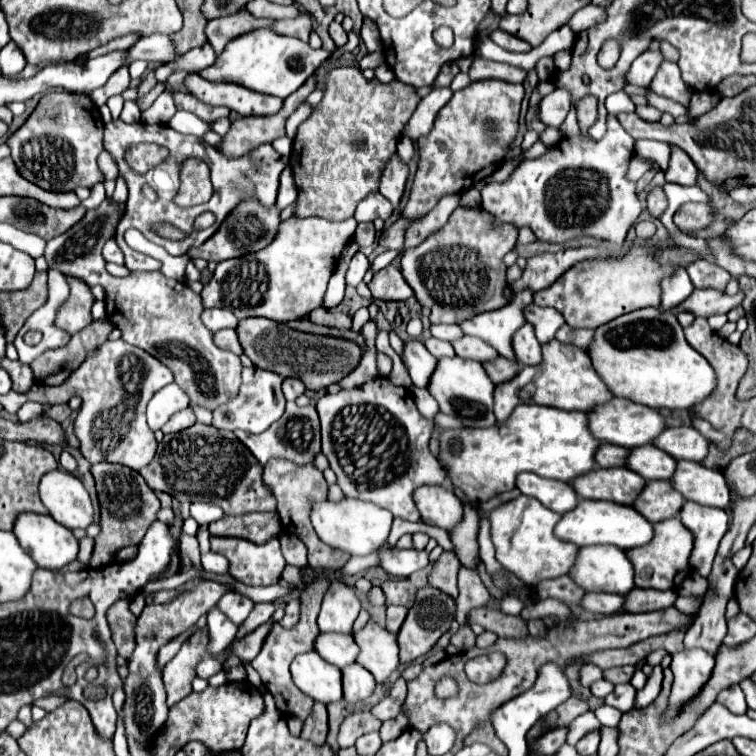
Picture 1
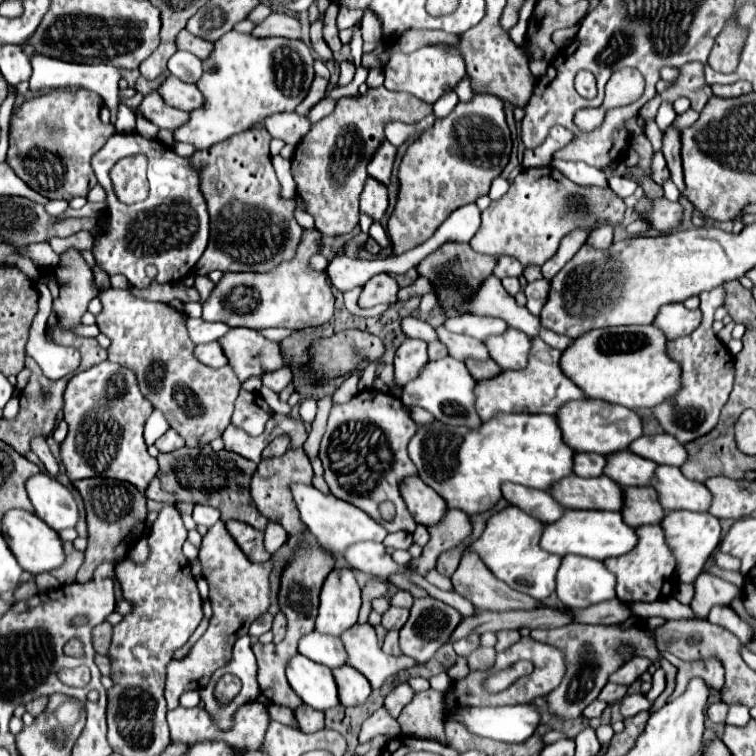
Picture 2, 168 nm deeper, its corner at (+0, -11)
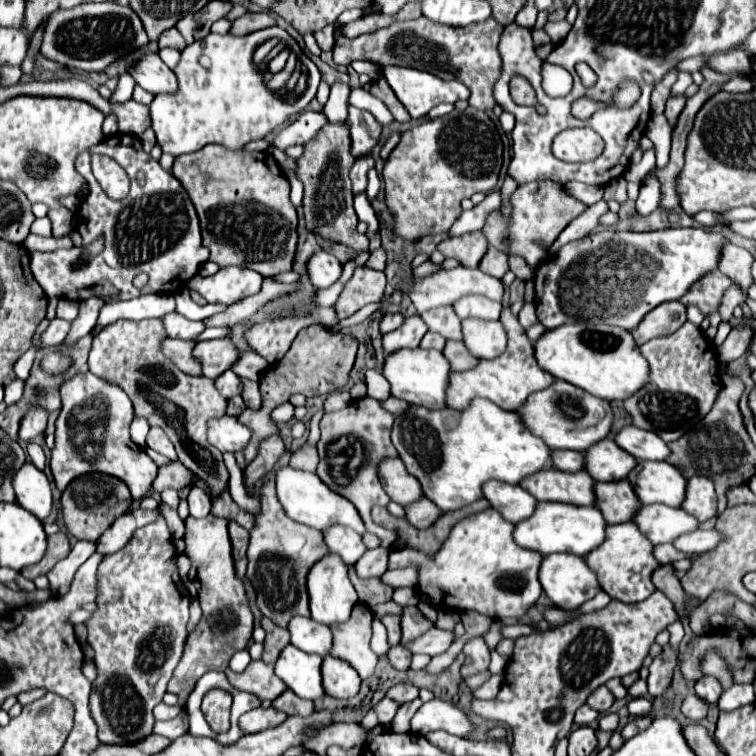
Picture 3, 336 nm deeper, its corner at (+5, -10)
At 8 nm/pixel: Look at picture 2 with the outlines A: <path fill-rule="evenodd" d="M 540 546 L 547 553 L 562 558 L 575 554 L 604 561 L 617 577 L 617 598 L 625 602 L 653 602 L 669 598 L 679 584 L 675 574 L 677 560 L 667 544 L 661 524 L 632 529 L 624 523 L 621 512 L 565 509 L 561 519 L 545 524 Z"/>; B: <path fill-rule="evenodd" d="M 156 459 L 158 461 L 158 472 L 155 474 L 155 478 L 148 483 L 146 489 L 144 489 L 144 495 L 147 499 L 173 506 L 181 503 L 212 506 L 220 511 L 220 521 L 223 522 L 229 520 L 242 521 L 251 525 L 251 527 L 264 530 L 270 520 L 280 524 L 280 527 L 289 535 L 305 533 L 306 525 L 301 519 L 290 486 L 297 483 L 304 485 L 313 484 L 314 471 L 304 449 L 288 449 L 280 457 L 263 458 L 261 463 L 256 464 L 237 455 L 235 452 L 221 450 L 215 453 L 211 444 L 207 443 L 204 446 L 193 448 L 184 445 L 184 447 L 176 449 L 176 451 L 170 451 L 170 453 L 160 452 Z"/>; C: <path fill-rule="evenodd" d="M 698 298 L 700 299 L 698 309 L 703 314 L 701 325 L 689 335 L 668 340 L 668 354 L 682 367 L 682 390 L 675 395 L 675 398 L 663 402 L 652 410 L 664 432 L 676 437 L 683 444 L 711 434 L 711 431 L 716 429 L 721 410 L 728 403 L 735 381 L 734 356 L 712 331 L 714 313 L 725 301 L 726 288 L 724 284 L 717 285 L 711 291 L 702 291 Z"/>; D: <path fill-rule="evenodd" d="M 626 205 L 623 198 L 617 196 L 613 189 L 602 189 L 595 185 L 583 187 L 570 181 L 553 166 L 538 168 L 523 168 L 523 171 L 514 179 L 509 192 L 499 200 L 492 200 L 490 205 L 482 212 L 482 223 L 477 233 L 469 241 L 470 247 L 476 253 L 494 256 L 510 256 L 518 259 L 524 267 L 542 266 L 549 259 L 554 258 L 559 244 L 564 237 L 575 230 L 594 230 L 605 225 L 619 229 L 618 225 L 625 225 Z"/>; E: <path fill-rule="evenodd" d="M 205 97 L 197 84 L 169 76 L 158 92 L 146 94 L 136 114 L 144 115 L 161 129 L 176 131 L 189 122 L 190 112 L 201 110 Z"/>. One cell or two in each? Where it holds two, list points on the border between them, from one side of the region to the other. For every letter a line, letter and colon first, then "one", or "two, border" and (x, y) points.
A: two, border (636, 530), (637, 541), (632, 550), (625, 554), (607, 558), (604, 561)
B: two, border (258, 464), (249, 483), (249, 492), (253, 504), (268, 520)
C: one
D: one
E: two, border (159, 92), (160, 96), (169, 104), (189, 112)

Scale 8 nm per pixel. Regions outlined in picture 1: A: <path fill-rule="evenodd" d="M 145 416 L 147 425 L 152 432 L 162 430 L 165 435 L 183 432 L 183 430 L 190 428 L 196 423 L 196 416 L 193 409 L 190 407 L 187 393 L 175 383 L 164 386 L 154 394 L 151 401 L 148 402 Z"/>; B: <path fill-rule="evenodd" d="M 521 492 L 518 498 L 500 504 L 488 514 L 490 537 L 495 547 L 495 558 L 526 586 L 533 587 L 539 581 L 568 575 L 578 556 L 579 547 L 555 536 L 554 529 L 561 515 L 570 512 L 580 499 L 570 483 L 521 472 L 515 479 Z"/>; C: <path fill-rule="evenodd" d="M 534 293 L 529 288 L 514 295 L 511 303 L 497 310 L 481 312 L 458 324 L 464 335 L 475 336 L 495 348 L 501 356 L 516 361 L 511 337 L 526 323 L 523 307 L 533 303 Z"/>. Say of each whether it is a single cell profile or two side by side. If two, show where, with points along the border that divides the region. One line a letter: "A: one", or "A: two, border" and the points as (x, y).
A: two, border (189, 407), (187, 406), (177, 411), (163, 425), (162, 429)
B: two, border (521, 495), (535, 497), (560, 515)
C: one

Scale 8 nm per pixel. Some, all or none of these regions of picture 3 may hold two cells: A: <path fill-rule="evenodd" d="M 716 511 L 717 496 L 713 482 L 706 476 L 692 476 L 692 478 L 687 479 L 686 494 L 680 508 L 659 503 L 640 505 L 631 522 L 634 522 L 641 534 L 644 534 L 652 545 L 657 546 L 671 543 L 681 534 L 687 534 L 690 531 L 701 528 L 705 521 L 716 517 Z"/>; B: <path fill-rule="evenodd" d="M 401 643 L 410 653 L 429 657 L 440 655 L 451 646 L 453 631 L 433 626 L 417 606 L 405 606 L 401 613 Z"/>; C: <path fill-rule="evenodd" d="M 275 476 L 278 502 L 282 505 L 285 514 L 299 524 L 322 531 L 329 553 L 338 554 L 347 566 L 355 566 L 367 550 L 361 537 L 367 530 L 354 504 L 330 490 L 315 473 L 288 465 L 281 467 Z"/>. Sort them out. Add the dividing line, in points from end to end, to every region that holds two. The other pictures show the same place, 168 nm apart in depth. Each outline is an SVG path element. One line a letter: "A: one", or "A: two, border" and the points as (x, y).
A: two, border (679, 508), (695, 517), (700, 525)
B: two, border (433, 627), (420, 636), (405, 641), (402, 644)
C: two, border (322, 531), (327, 526), (337, 523), (349, 526), (361, 534)

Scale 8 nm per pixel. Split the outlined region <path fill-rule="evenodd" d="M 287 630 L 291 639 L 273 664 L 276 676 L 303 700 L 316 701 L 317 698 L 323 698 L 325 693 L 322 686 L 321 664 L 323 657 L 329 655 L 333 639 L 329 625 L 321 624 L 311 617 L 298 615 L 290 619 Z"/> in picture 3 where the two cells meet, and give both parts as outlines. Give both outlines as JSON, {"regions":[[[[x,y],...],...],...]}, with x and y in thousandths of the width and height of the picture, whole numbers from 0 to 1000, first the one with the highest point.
{"regions":[[[[394,813],[384,819],[380,833],[385,841],[384,851],[397,860],[426,869],[435,866],[440,845],[435,827]]],[[[381,851],[370,861],[368,872],[361,878],[362,889],[376,901],[392,921],[401,926],[418,927],[430,919],[426,907],[425,878],[427,869],[422,865],[397,860]]]]}

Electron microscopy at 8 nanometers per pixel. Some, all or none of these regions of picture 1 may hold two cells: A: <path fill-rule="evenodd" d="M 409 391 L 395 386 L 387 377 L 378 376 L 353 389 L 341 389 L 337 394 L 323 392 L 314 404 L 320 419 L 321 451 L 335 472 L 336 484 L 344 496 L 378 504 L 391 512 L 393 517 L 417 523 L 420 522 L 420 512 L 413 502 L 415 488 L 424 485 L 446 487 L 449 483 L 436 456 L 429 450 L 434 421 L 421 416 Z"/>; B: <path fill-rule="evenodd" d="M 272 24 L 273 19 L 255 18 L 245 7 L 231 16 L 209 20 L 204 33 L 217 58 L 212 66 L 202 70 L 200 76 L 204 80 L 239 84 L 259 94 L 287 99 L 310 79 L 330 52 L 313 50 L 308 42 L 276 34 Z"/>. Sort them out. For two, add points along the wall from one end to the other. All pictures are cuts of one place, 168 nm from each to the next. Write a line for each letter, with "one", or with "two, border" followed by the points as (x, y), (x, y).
A: one
B: two, border (271, 29), (269, 27), (257, 27), (242, 33), (234, 37), (218, 55)

